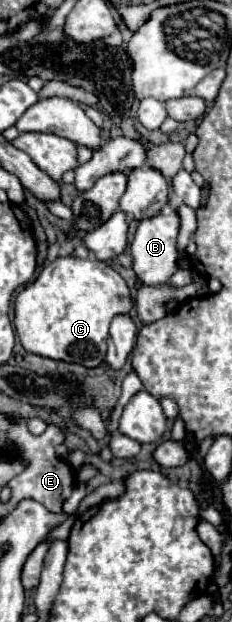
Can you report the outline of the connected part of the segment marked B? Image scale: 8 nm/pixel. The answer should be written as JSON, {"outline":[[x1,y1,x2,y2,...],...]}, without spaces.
{"outline":[[166,207,162,213,140,221,134,241,132,241,132,257,134,257,132,269,146,285,160,285,162,281,168,281,174,275,174,271,178,269,178,265,176,265,178,229,180,229,180,217,178,217,178,211,172,207]]}

